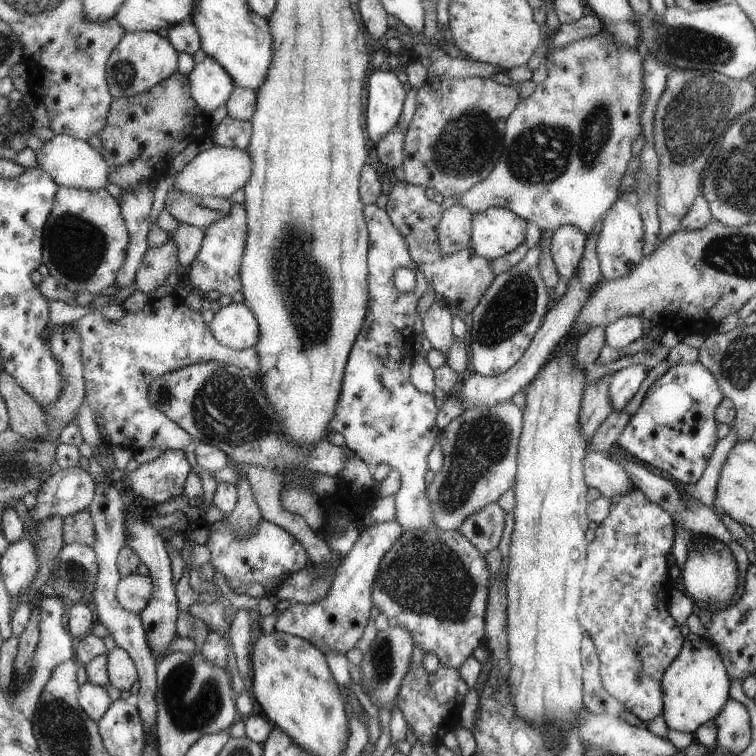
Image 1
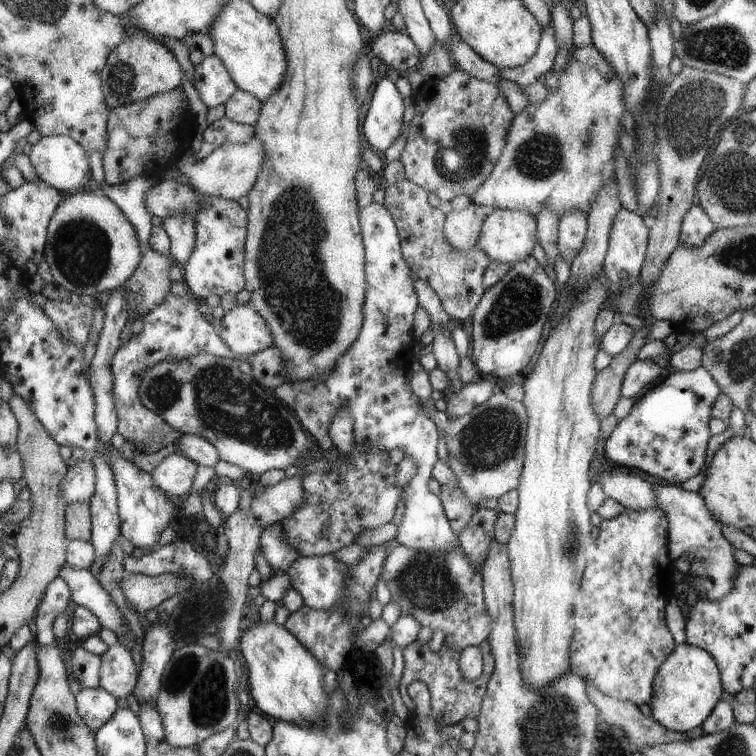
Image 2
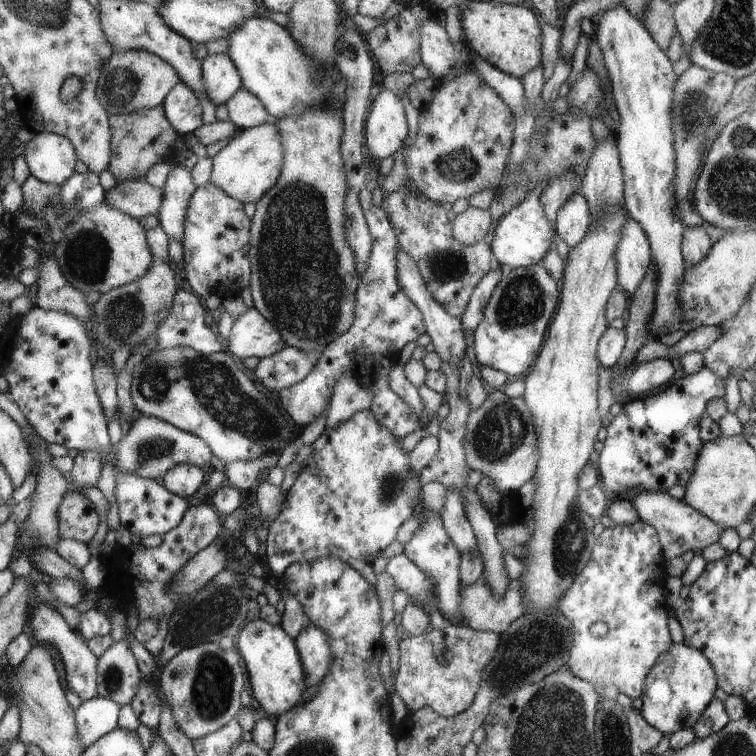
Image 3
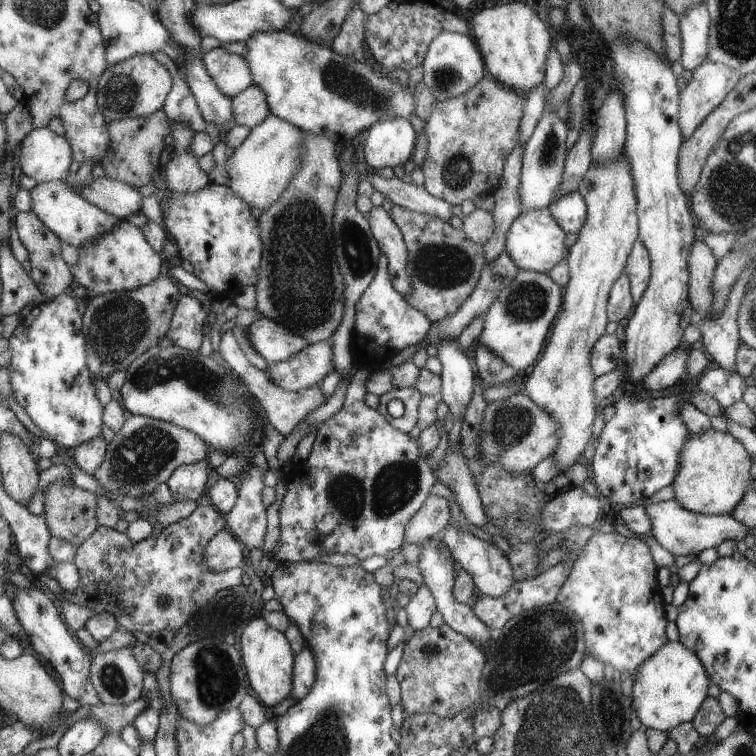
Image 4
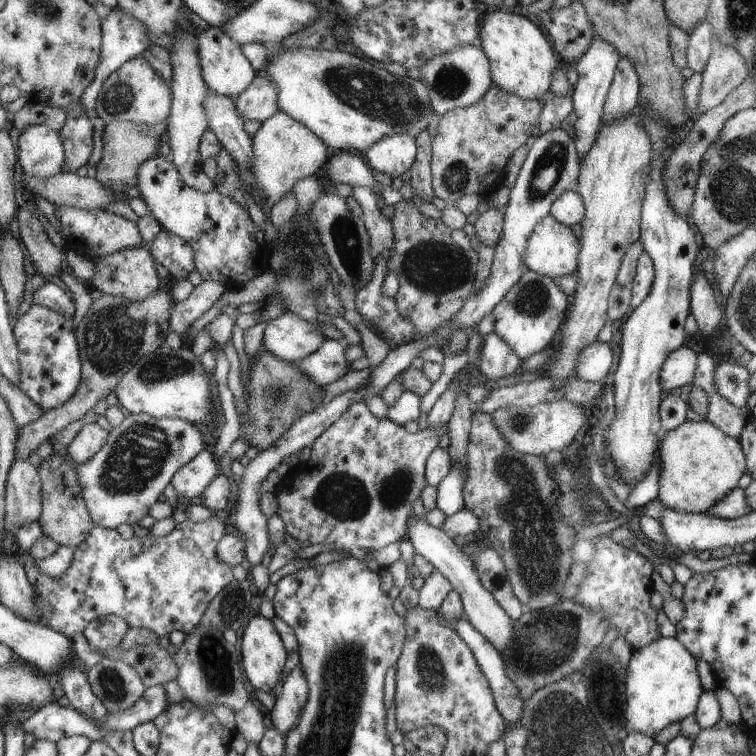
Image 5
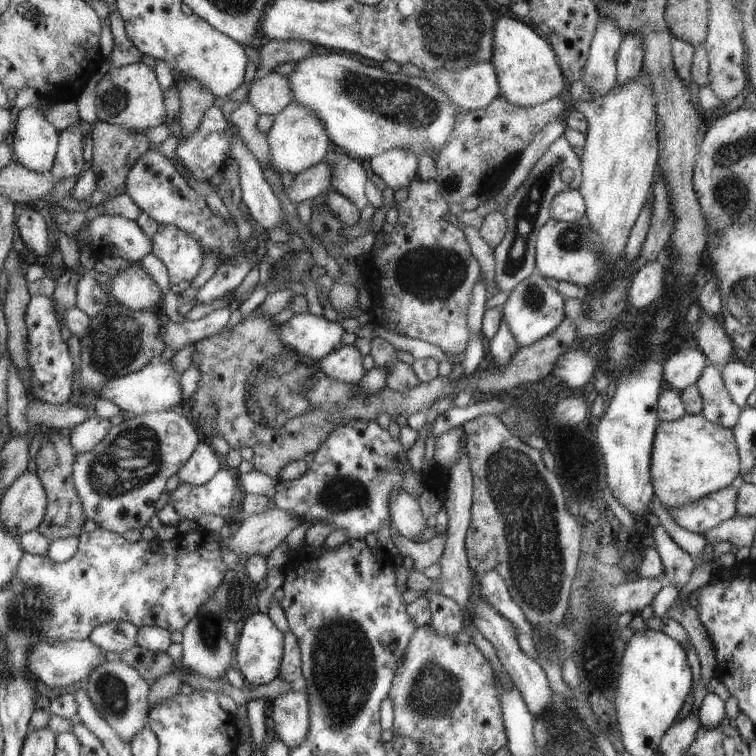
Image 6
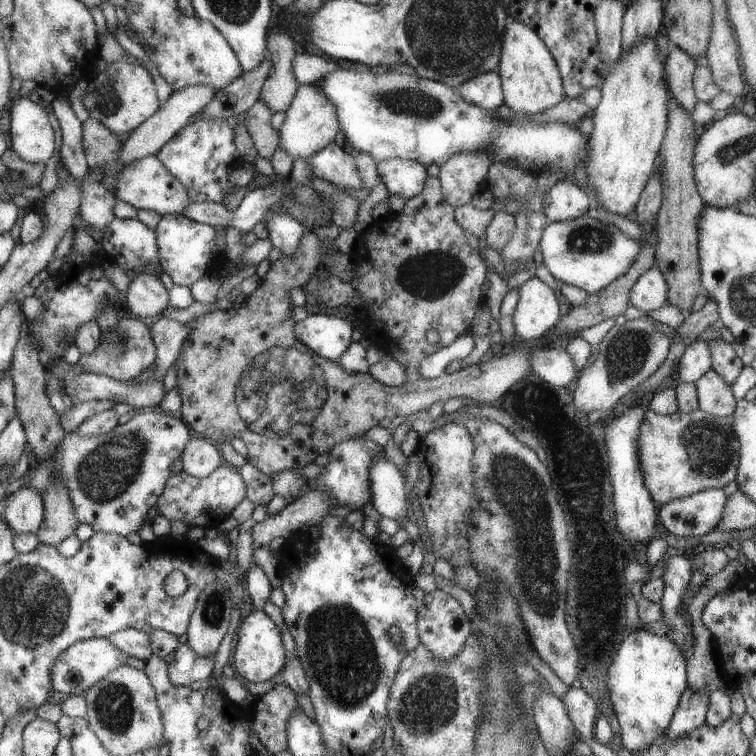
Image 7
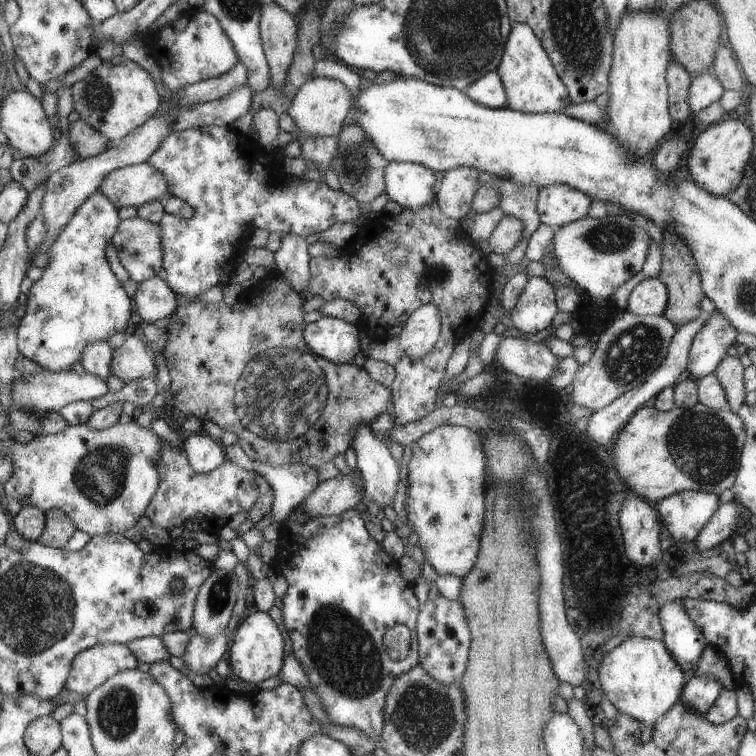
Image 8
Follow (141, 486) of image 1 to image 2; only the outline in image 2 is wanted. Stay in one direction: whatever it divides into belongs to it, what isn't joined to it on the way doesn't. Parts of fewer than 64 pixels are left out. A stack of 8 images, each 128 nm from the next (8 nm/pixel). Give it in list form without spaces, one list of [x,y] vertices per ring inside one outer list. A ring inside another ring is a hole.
[[[169,454],[150,471],[155,488],[167,496],[183,496],[191,488],[197,465],[185,456]]]

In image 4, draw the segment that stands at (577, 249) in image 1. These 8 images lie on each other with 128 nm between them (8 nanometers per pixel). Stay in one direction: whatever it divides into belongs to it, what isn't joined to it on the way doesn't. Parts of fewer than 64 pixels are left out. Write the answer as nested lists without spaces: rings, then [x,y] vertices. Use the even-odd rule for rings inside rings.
[[[578,191],[552,200],[547,207],[563,232],[577,234],[586,218],[586,205]]]

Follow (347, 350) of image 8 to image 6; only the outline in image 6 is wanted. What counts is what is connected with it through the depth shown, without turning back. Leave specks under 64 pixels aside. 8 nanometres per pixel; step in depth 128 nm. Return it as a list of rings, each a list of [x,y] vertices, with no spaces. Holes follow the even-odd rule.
[[[295,313],[281,326],[280,341],[284,345],[317,361],[343,346],[343,328],[323,315]]]

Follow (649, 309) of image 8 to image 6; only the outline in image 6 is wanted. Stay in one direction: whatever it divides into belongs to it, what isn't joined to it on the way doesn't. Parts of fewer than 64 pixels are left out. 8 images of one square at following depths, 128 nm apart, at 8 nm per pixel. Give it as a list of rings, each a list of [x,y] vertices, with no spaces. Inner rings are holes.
[[[656,260],[646,262],[630,278],[626,300],[637,310],[643,310],[645,306],[653,304],[663,294],[664,284],[665,272],[663,266]]]

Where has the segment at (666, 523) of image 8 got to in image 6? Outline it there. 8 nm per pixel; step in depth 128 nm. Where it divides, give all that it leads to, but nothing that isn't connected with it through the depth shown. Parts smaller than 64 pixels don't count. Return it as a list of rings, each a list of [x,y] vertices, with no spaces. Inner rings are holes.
[[[727,485],[693,502],[667,511],[681,528],[692,533],[702,533],[735,516],[735,497],[736,489]]]

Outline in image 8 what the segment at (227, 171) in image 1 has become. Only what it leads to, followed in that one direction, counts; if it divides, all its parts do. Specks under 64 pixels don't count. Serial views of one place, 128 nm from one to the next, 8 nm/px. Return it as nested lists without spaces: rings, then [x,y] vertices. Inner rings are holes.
[[[311,77],[299,87],[286,113],[293,119],[300,135],[335,137],[350,118],[353,99],[354,95],[351,94],[350,90],[339,79]]]

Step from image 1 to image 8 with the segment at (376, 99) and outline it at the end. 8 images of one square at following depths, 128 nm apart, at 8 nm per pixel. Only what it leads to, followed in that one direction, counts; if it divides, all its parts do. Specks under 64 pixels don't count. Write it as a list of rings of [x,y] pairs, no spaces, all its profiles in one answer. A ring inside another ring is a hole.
[[[388,161],[384,168],[383,180],[385,194],[403,209],[417,211],[431,203],[434,196],[437,195],[437,192],[433,190],[435,184],[434,171],[422,164]]]

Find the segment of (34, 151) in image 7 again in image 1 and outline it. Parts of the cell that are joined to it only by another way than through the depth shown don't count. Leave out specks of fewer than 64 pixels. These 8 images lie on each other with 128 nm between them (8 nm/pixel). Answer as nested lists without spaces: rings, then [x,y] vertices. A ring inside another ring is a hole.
[[[55,135],[35,152],[35,158],[38,167],[43,168],[57,186],[93,191],[103,189],[110,180],[111,168],[102,152],[73,136]]]

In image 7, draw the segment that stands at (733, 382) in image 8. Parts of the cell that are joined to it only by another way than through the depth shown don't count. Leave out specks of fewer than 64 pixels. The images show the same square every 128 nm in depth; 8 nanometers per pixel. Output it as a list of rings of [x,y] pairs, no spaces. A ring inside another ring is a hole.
[[[721,338],[708,341],[710,348],[711,369],[713,369],[726,385],[730,385],[741,372],[741,359],[735,355],[730,344]]]

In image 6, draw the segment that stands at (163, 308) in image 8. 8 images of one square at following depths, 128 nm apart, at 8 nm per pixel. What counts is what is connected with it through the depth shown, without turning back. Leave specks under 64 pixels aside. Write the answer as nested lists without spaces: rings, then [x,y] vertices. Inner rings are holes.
[[[129,263],[124,272],[111,278],[111,287],[104,289],[116,302],[134,311],[147,311],[157,307],[162,290],[138,265]]]

